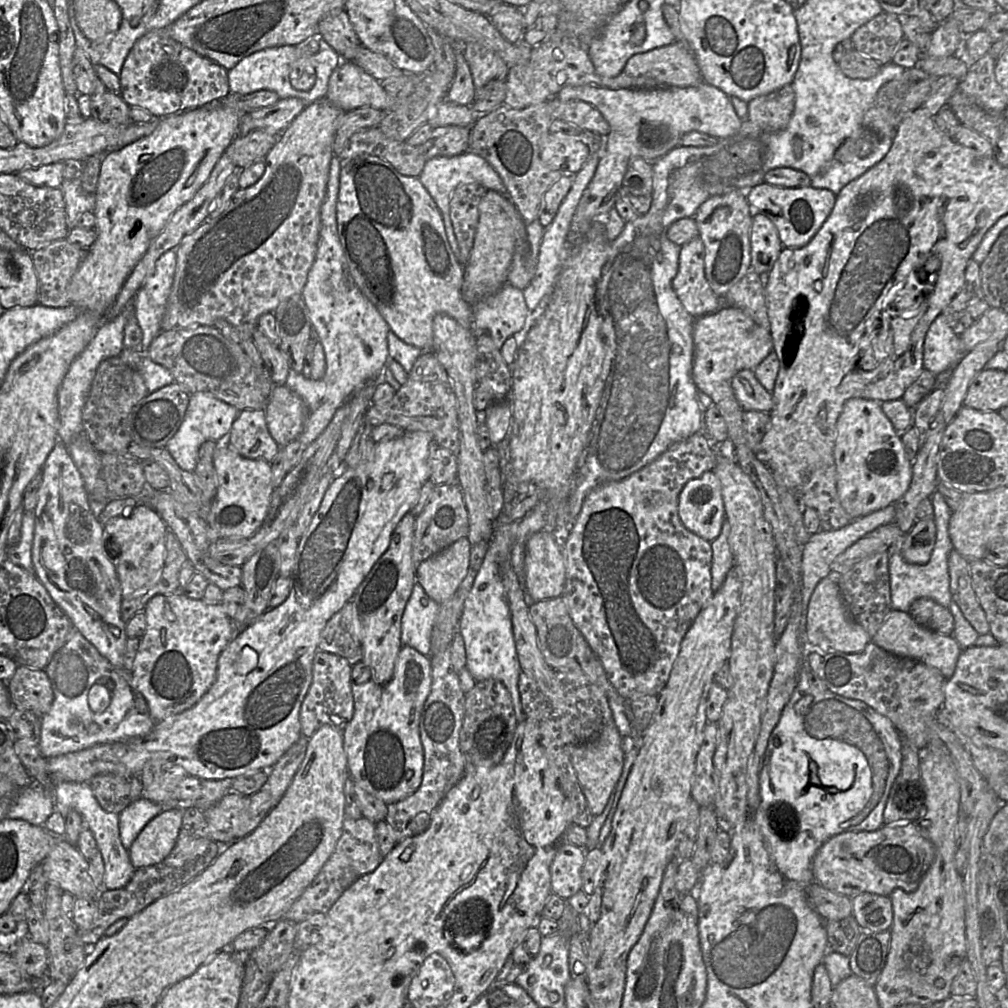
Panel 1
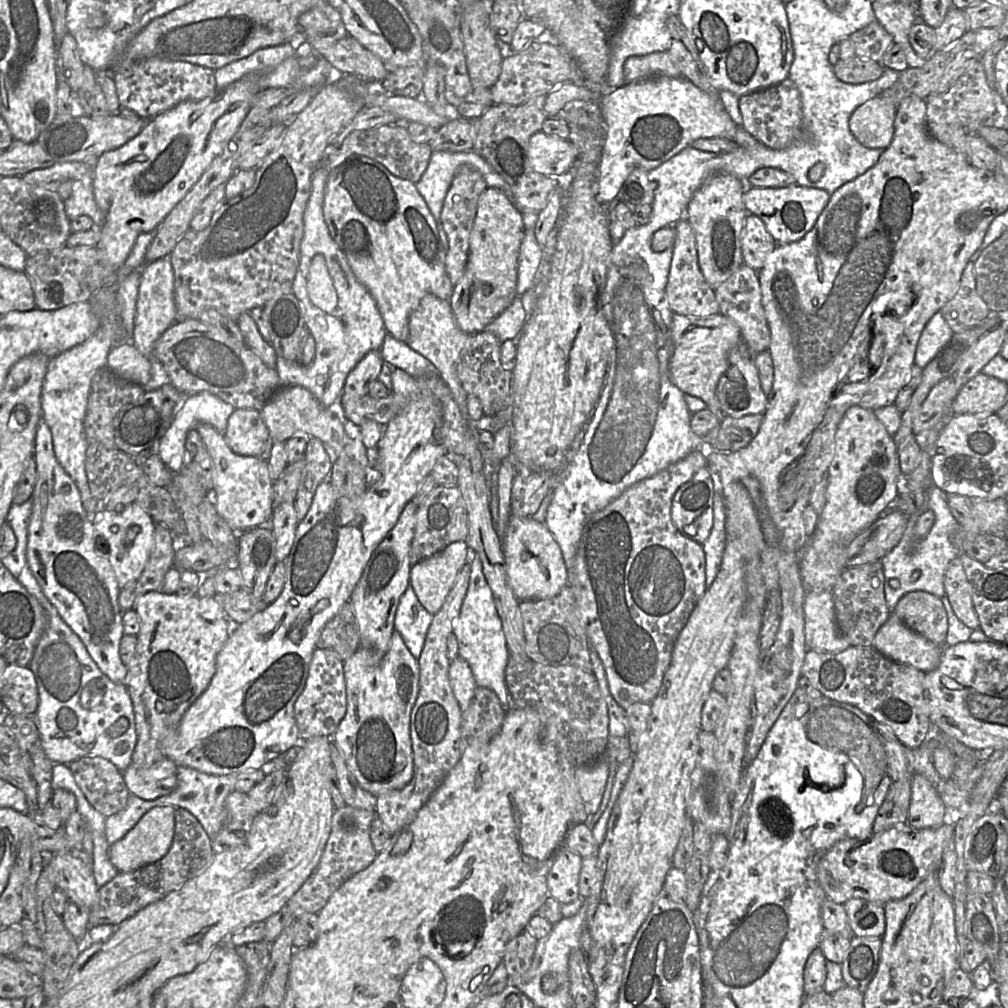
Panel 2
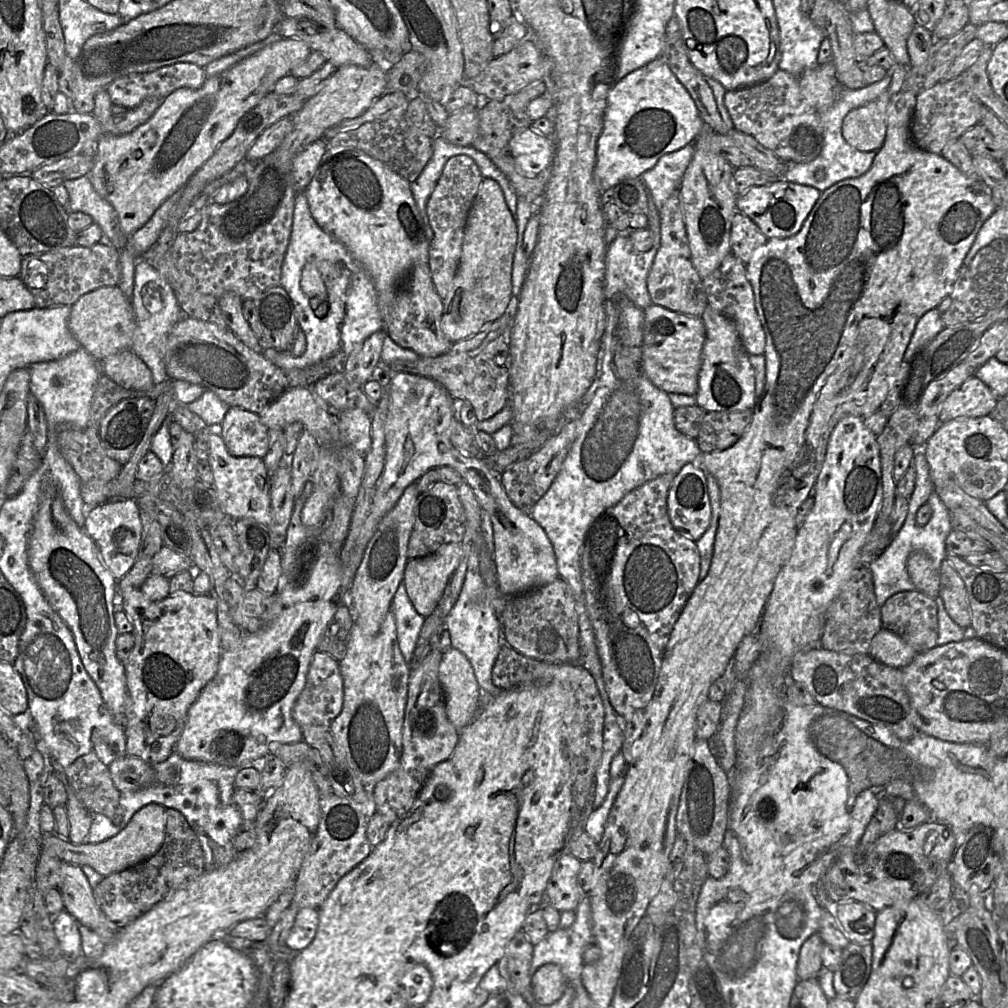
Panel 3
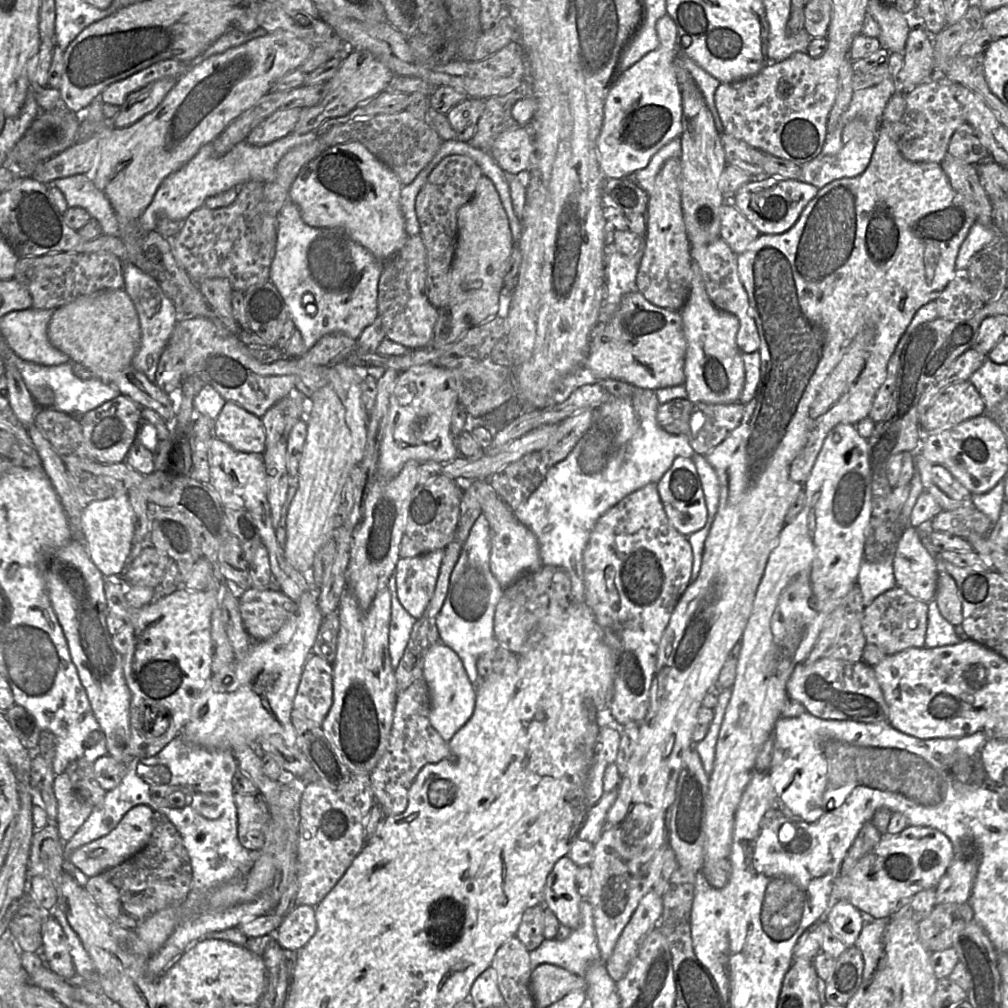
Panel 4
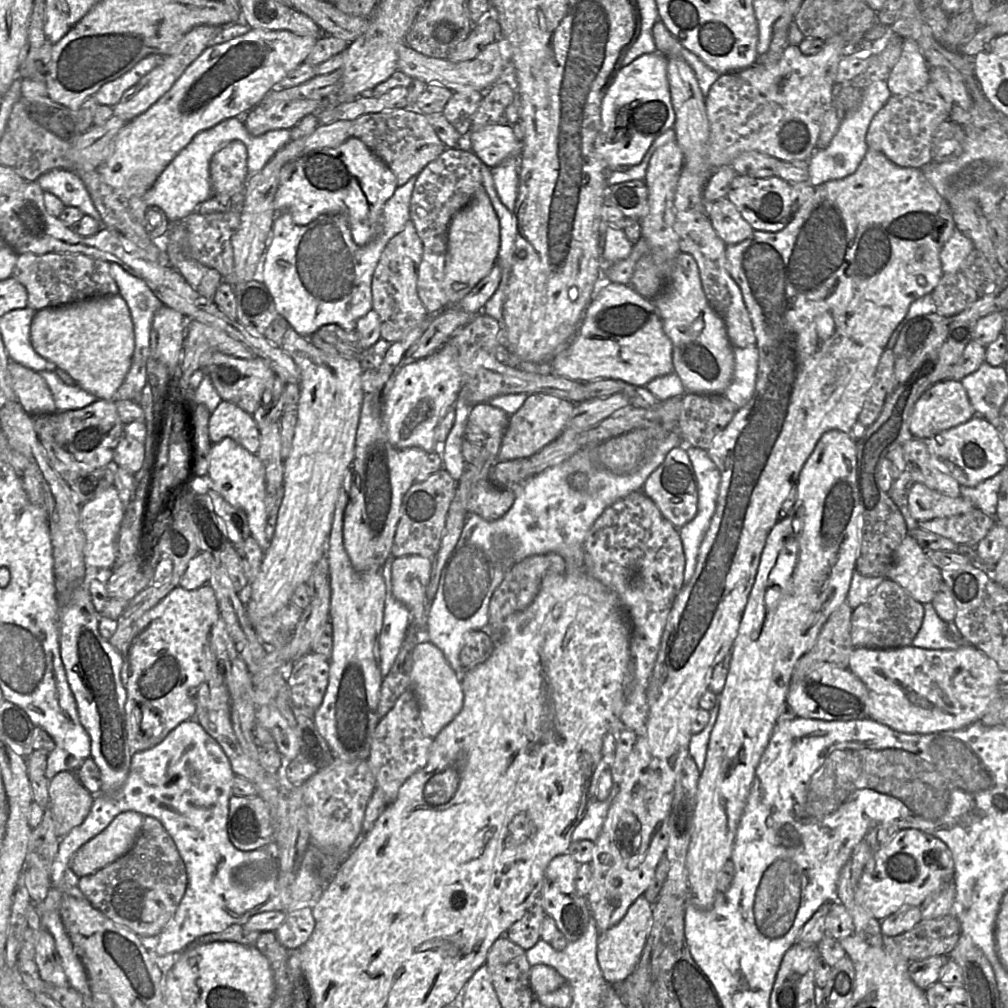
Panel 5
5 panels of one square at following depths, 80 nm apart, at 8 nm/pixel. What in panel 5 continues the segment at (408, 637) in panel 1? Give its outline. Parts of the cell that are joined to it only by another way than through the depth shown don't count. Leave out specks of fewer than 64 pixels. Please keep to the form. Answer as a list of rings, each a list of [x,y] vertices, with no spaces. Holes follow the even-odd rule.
[[[391,562],[381,570],[386,586],[384,621],[379,637],[380,671],[386,677],[400,651],[410,622],[410,611],[393,595]]]

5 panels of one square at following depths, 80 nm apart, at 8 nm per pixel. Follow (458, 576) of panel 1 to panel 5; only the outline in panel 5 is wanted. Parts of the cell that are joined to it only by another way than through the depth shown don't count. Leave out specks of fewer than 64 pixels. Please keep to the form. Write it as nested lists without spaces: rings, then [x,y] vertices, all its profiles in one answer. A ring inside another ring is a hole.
[[[409,555],[392,558],[391,561],[394,597],[409,611],[424,604],[431,580],[433,558]]]

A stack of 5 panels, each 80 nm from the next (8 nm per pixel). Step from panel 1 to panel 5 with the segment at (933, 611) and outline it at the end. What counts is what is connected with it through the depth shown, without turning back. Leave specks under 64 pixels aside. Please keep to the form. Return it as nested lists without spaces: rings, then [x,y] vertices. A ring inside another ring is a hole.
[[[885,579],[851,616],[851,640],[855,647],[894,649],[911,646],[924,616],[923,604],[915,600],[899,584]]]

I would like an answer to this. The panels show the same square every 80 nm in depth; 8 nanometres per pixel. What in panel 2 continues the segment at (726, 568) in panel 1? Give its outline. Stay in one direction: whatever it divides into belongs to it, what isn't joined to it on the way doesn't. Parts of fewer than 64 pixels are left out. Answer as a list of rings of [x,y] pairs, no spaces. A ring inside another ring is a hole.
[[[721,493],[714,494],[714,521],[710,535],[702,544],[705,553],[706,585],[709,587],[715,580],[722,561],[727,542],[726,515]]]

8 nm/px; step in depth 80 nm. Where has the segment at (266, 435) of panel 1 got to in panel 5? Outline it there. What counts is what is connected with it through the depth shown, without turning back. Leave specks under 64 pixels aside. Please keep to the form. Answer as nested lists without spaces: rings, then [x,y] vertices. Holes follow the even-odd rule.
[[[223,400],[210,415],[209,436],[213,444],[231,438],[252,454],[260,447],[260,429],[253,416]]]

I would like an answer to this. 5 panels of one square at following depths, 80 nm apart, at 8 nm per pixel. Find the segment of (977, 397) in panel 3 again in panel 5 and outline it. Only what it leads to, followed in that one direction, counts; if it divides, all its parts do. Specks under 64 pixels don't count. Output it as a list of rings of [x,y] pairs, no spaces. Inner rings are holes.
[[[946,379],[929,387],[917,400],[909,419],[914,438],[928,439],[944,430],[958,426],[976,416],[968,393],[958,380]]]

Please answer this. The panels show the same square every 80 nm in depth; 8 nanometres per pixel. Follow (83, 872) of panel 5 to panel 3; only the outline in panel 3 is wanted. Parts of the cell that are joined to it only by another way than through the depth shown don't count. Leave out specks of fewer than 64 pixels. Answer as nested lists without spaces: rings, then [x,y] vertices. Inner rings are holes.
[[[148,804],[139,809],[115,836],[99,843],[74,844],[56,833],[43,833],[42,844],[66,863],[90,866],[103,877],[130,868],[153,856],[162,846],[166,828],[166,808]]]

